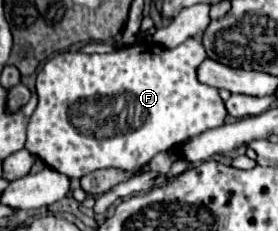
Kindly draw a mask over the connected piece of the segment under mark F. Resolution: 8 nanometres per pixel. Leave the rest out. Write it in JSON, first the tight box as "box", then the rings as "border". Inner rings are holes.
{"box":[26,39,226,179],"border":[[[142,39],[104,55],[86,55],[78,51],[54,55],[36,77],[38,107],[28,125],[26,149],[70,179],[82,179],[84,175],[106,167],[140,175],[142,167],[148,165],[160,151],[182,145],[224,123],[226,109],[218,89],[198,81],[196,71],[204,59],[206,53],[198,39],[186,39],[174,49],[166,49],[162,45],[156,47],[154,41]]]}

